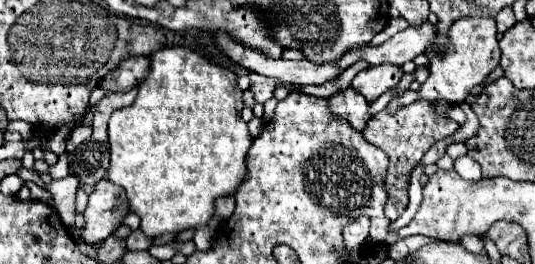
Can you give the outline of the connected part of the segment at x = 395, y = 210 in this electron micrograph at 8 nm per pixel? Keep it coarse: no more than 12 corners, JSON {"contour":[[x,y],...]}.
{"contour":[[430,101],[384,109],[364,137],[390,157],[384,213],[408,205],[414,165],[460,125],[438,119]]}

